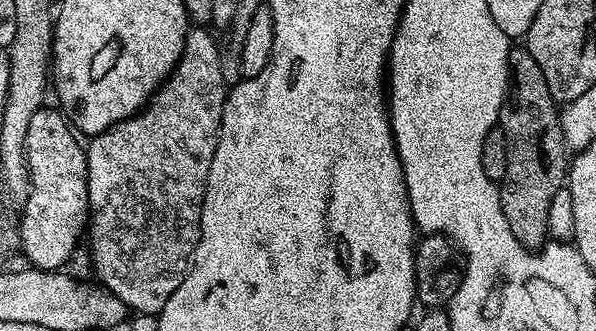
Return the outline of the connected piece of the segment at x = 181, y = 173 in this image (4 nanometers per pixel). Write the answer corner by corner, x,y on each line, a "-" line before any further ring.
190,27
179,62
158,86
149,103
134,116
128,116
92,137
85,148
91,213
87,240
89,236
96,279
126,302
149,300
148,311
153,314
160,313
167,298
175,294
193,262
193,251
201,237
201,207
205,201
207,174
221,137
221,119
227,95
225,75
221,69
222,49
219,44
217,48
216,38
205,28
208,27

